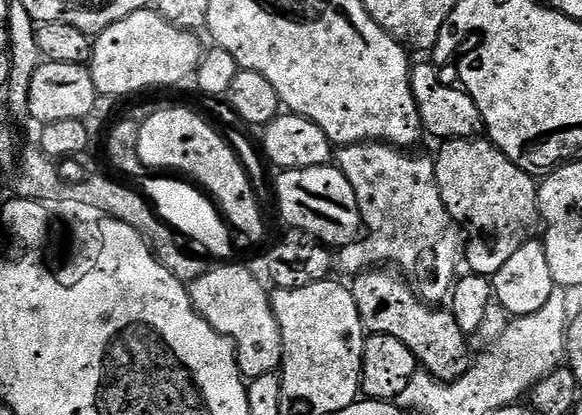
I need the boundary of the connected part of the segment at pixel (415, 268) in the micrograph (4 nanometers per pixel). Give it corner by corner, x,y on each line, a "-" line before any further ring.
355,142
352,146
342,146
335,151
335,165
345,174
357,194
362,226
366,233
353,244
339,247
334,262
338,270
347,276
363,274
366,270
380,268
385,264
400,266
396,268
420,301
440,304
443,298
445,301
449,297
458,278
456,269
462,266
462,234
442,204
436,183
435,161
431,157
419,158
412,153
416,152
382,142

